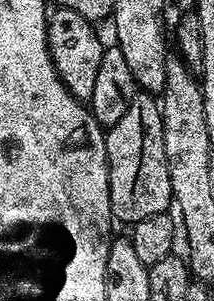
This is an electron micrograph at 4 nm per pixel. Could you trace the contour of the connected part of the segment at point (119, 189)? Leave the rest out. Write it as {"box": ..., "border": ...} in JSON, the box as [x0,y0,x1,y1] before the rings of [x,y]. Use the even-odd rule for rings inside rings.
{"box":[105,92,173,223],"border":[[[138,92],[123,119],[108,126],[105,150],[109,164],[111,211],[118,222],[136,223],[151,219],[151,215],[170,212],[173,192],[171,175],[167,171],[167,151],[163,147],[161,107],[150,94]]]}

